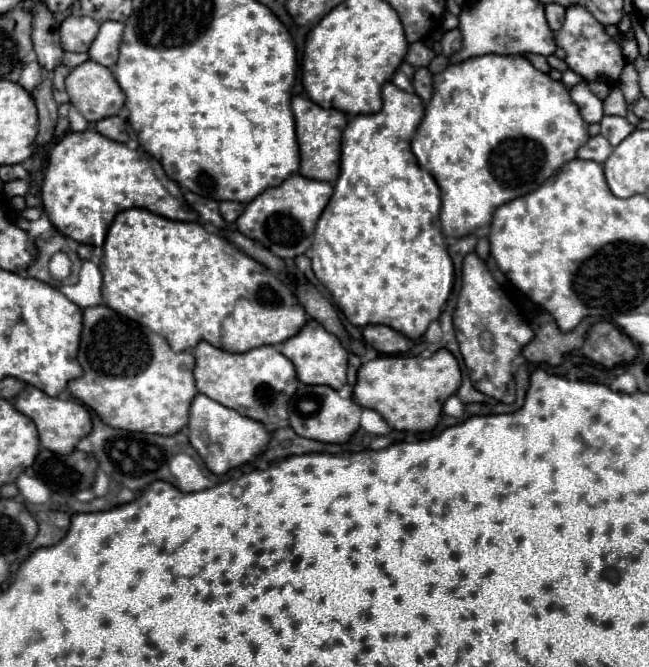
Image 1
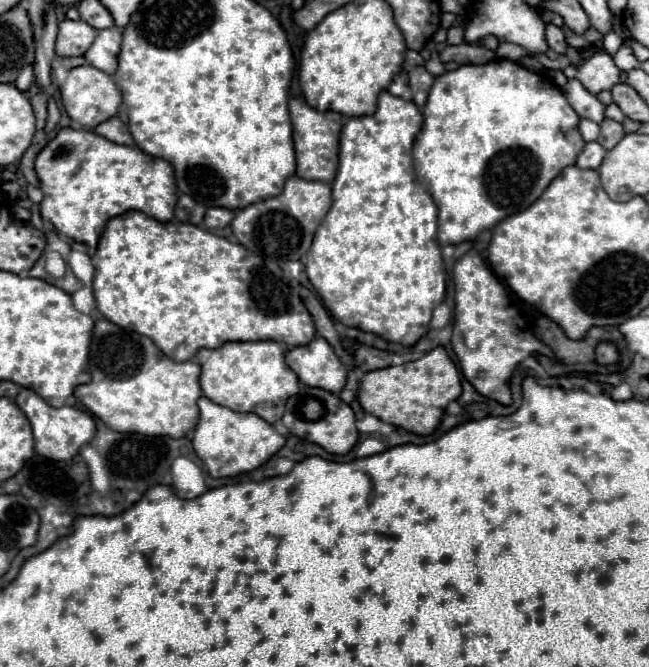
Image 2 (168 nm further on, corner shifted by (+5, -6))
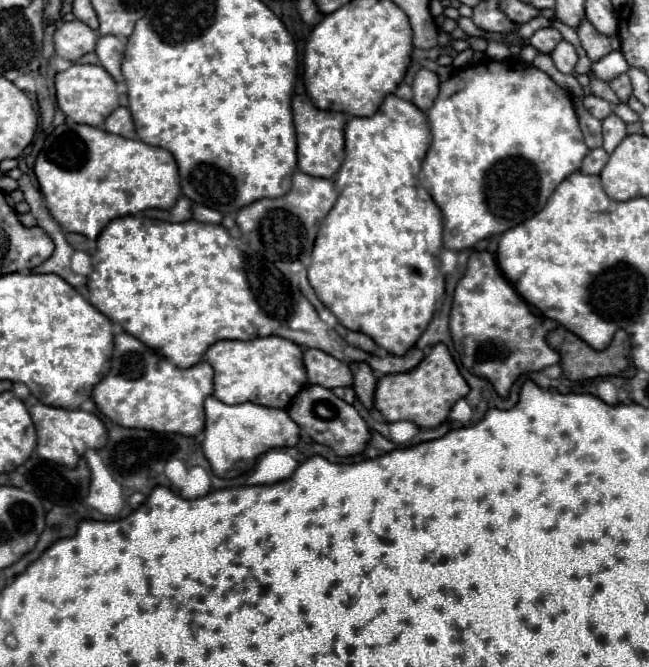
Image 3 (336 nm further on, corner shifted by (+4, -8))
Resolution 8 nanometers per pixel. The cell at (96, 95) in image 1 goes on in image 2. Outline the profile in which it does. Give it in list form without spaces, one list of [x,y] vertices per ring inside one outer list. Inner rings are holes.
[[[83,64],[83,66],[69,70],[69,76],[61,86],[61,102],[73,122],[77,122],[85,128],[95,128],[97,124],[101,124],[117,114],[117,108],[121,104],[121,90],[109,74],[101,72],[99,68],[95,68],[91,64]]]

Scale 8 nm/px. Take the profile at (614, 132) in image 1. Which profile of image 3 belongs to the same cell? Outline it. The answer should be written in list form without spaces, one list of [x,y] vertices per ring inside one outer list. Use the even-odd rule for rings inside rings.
[[[610,114],[604,122],[602,122],[602,134],[604,134],[604,150],[610,154],[626,136],[626,124],[616,116]]]

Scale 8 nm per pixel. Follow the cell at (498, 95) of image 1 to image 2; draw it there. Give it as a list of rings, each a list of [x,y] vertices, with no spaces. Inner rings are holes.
[[[497,60],[497,62],[489,62],[489,64],[467,64],[461,66],[453,72],[445,72],[441,76],[435,78],[435,84],[429,92],[429,100],[423,108],[423,130],[419,132],[415,144],[413,144],[413,158],[415,158],[415,172],[417,172],[417,180],[427,188],[427,192],[433,196],[435,204],[437,204],[437,242],[441,246],[447,244],[461,244],[465,240],[475,240],[483,230],[493,228],[495,224],[499,224],[501,220],[505,220],[507,216],[513,216],[517,212],[523,212],[525,208],[529,208],[541,194],[543,190],[551,184],[551,180],[555,176],[559,176],[559,172],[571,164],[575,164],[579,152],[585,146],[585,140],[581,138],[577,126],[579,126],[579,116],[577,112],[571,108],[571,104],[567,102],[567,98],[563,96],[563,92],[555,86],[551,86],[549,82],[545,82],[539,74],[523,68],[517,62],[509,62],[509,60]]]

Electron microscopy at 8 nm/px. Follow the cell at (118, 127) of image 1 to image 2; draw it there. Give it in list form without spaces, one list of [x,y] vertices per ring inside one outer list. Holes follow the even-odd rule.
[[[113,116],[113,118],[105,120],[105,122],[101,122],[101,124],[95,128],[95,132],[101,134],[101,136],[105,136],[107,140],[117,142],[117,144],[133,144],[133,136],[129,134],[129,128],[127,128],[117,116]]]

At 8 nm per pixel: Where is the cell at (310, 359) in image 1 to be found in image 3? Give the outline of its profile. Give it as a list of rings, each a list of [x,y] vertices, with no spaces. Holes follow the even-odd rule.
[[[306,350],[304,366],[308,374],[308,384],[320,384],[326,388],[336,386],[352,386],[352,370],[346,362],[322,352],[322,350]]]

